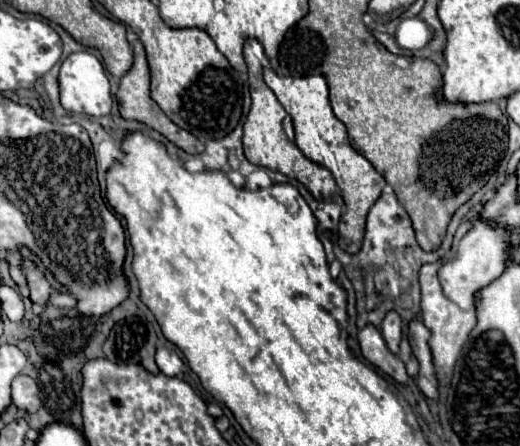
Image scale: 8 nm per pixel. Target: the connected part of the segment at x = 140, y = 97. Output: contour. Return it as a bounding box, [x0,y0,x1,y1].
[117,38,199,154]

